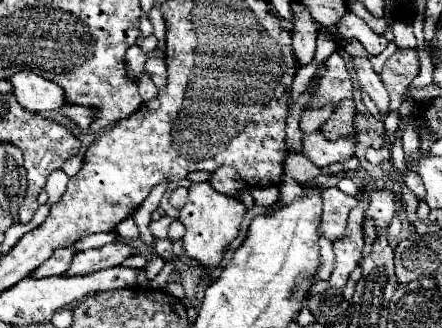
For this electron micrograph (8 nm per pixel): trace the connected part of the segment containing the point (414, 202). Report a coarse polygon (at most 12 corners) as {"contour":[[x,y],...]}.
{"contour":[[402,186],[402,204],[410,224],[418,220],[418,198]]}

